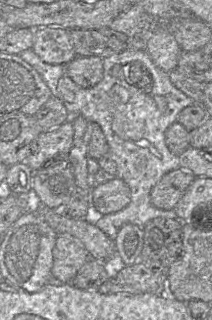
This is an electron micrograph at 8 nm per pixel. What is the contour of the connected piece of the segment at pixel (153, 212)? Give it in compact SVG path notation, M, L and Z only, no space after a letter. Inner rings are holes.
M32 49L23 51L19 56L38 72L53 97L61 100L71 117L82 116L100 126L109 153L117 164L115 176L130 188L131 201L124 209L106 215L91 214L90 220L111 240L115 240L124 224L134 224L143 229L148 221L157 217L177 218L174 209L158 209L150 199L152 188L162 176L180 168L179 157L166 145L165 131L177 121L184 108L194 104L190 97L171 83L168 73L152 62L145 50L124 50L103 58L102 80L91 88L82 88L67 75L66 65L45 63ZM157 96L166 98L166 111L158 110L155 102Z

